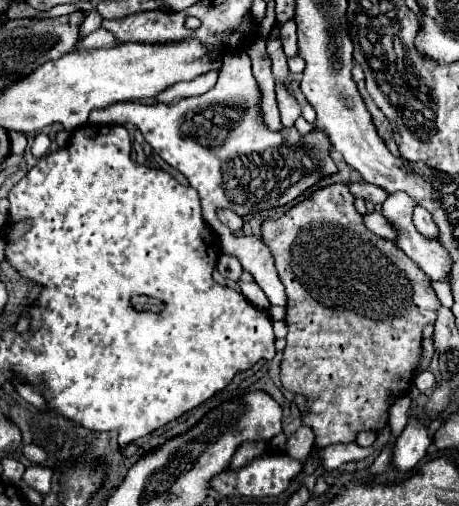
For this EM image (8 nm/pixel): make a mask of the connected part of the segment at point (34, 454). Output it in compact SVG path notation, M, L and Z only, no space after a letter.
M27 444L27 446L23 446L21 454L23 454L31 464L41 464L41 462L47 458L47 452L45 452L41 446L37 446L37 444Z

